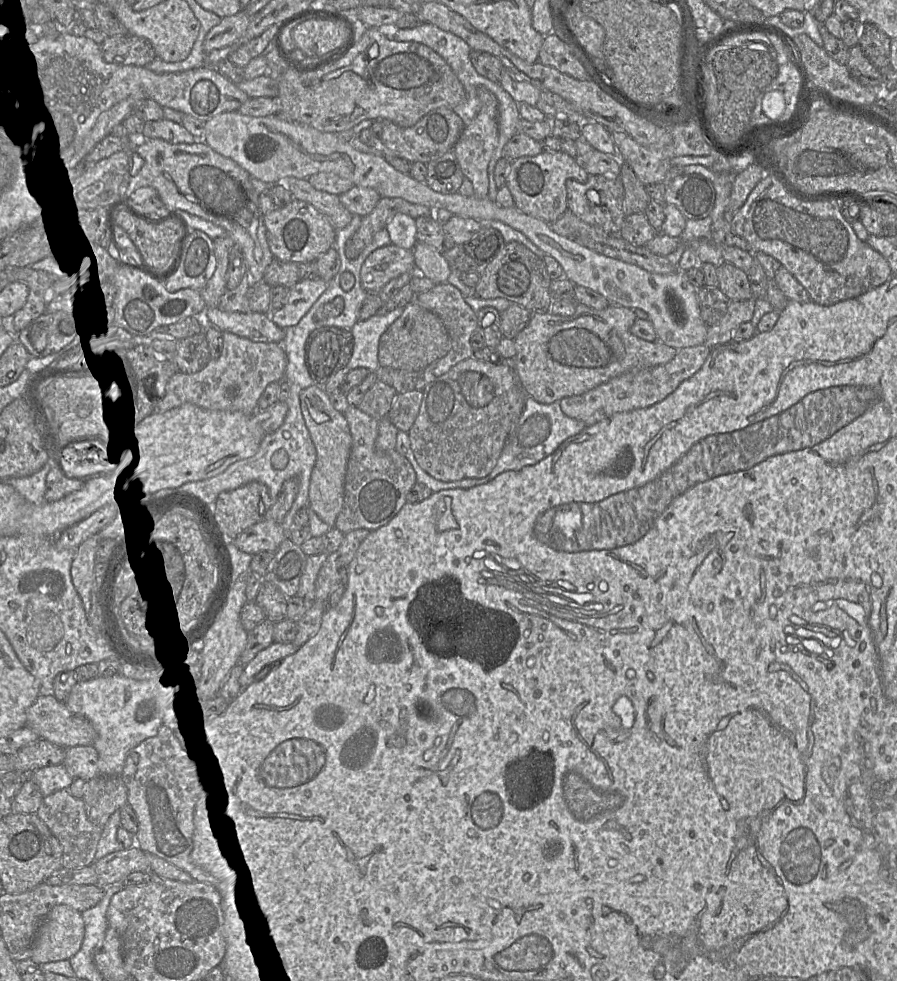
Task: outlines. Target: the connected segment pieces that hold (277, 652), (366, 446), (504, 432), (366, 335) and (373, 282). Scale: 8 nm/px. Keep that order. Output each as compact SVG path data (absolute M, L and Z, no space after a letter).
M274 642L261 650L247 665L239 677L241 688L247 688L252 683L264 678L269 671L287 656L295 653L299 647L292 642Z
M350 406L344 413L348 423L352 447L347 463L344 480L344 501L341 512L338 514L334 527L344 534L357 529L376 530L388 522L400 511L407 502L406 496L413 485L417 482L416 474L410 462L400 455L395 449L386 452L377 451L375 440L378 435L378 422L368 414L361 411L357 406Z
M474 357L459 362L427 384L422 394L418 415L408 432L410 447L418 465L443 482L488 476L518 423L528 397L510 366L487 363Z
M399 307L385 315L374 315L367 320L358 321L352 327L354 338L352 356L347 366L349 370L367 368L371 373L379 368L378 345L381 335L403 313Z
M391 244L366 258L360 271L361 285L366 292L379 292L389 281L410 271L417 271L413 251Z

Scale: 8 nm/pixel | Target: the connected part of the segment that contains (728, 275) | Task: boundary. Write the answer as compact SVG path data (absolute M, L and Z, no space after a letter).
M723 262L716 266L719 281L719 289L730 301L752 299L753 293L747 273L732 264Z

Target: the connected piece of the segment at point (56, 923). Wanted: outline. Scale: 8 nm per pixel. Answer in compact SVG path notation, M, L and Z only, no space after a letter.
M66 905L53 907L39 926L31 960L37 965L69 960L81 948L84 932L80 912Z

